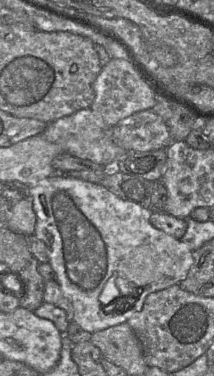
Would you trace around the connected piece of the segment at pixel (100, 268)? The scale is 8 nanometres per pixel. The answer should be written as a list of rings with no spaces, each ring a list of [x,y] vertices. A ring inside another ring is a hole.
[[[55,172],[30,186],[29,197],[36,214],[34,236],[45,244],[56,281],[72,304],[72,321],[91,334],[127,323],[149,294],[178,285],[193,264],[186,244],[151,224],[147,206],[123,200],[99,183]],[[129,301],[133,304],[125,306]],[[117,308],[125,311],[111,313]]]

